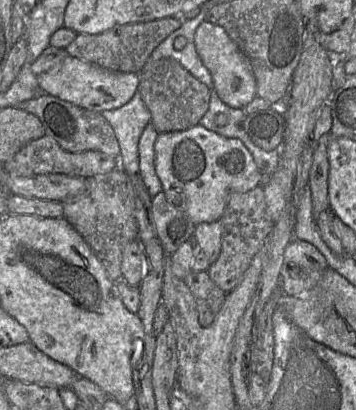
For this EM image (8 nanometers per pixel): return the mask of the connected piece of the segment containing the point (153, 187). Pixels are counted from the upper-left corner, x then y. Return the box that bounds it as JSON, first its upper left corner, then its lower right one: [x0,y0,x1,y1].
[138,123,163,198]

